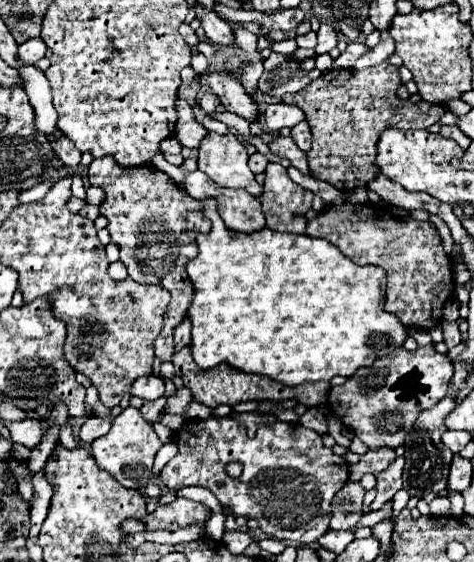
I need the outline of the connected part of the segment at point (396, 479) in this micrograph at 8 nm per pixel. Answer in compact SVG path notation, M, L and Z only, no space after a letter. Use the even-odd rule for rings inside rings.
M398 457L392 465L388 465L382 473L376 475L376 499L370 505L370 511L378 511L386 501L394 497L396 491L402 489L402 467L404 459Z

